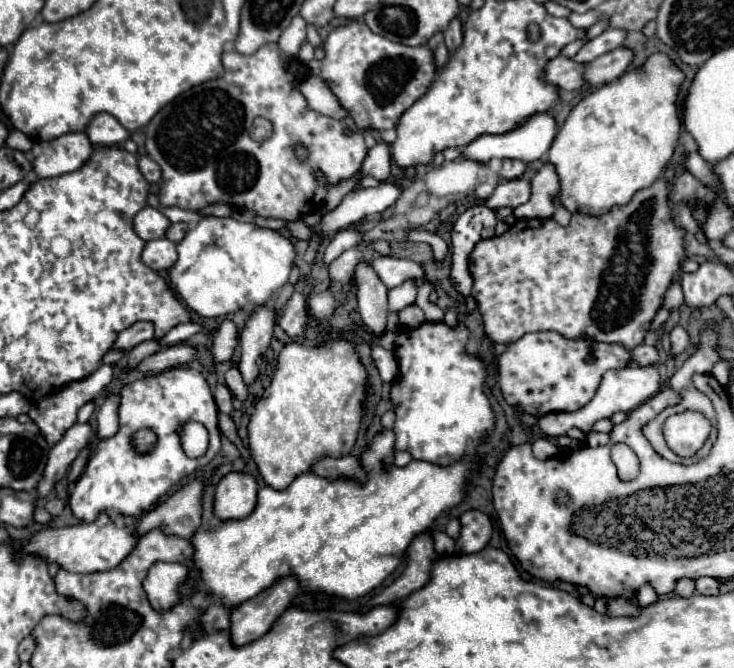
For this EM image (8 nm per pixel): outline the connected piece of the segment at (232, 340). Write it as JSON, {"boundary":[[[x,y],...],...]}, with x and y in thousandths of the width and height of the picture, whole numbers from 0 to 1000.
{"boundary":[[[313,479],[302,482],[300,494],[297,494],[294,503],[292,503],[292,515],[289,515],[289,539],[292,539],[292,545],[313,542],[316,527],[319,527],[322,515],[324,515],[322,503],[324,503],[322,485],[313,482]]]}

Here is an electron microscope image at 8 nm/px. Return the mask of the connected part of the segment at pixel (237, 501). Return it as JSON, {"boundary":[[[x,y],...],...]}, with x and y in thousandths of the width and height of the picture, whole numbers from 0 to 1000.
{"boundary":[[[313,707],[294,725],[292,772],[300,778],[335,775],[349,757],[351,725],[335,707]]]}

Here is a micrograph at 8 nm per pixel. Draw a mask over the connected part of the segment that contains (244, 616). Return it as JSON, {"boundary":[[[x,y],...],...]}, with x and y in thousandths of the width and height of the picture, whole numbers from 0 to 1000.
{"boundary":[[[384,865],[379,874],[362,880],[351,892],[316,910],[313,913],[316,964],[335,967],[343,958],[360,952],[368,943],[368,937],[381,925],[381,919],[390,913],[403,886],[406,871],[401,865]]]}

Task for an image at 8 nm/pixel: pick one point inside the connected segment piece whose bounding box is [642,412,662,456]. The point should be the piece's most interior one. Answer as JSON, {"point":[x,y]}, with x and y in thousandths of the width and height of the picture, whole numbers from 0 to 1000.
{"point":[890,644]}

